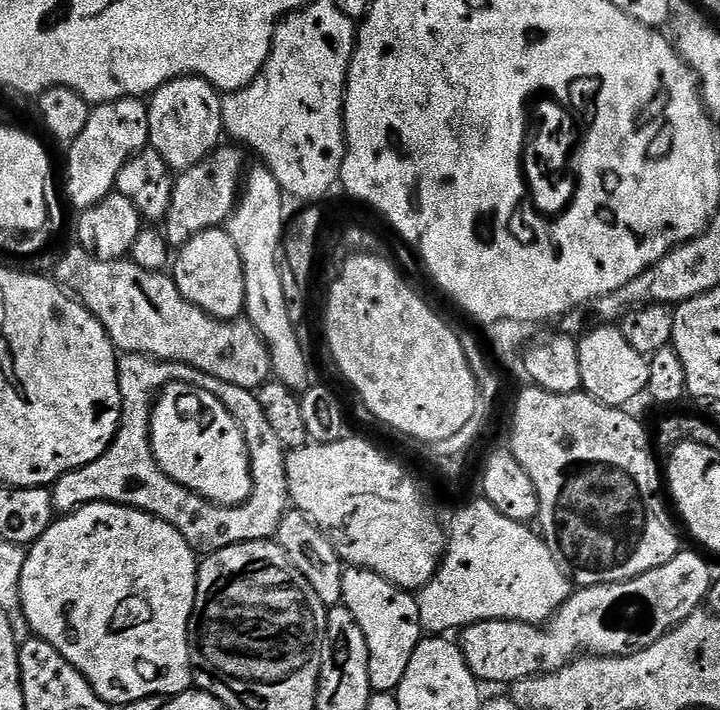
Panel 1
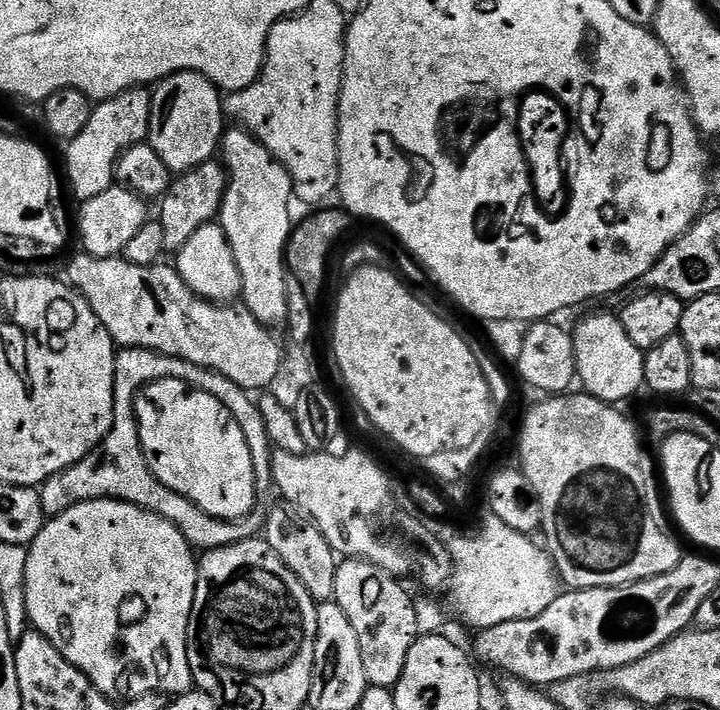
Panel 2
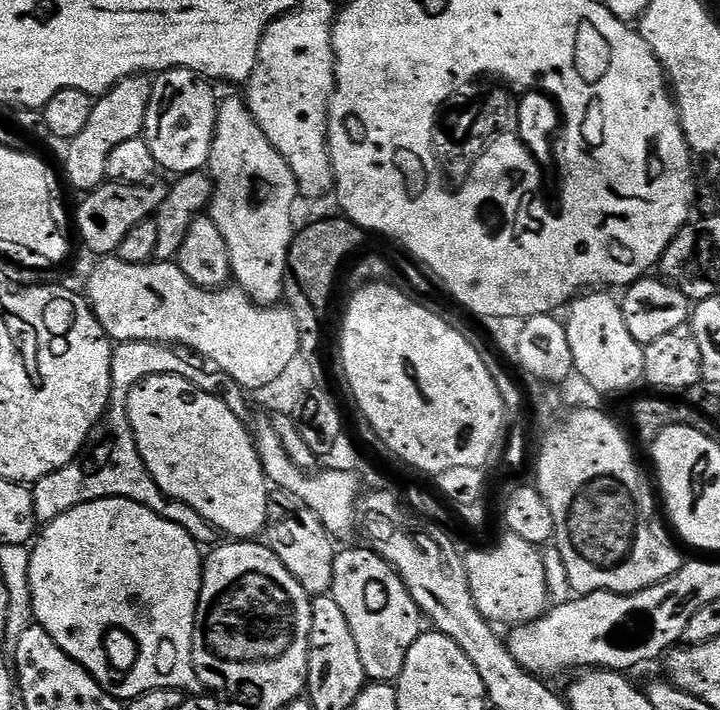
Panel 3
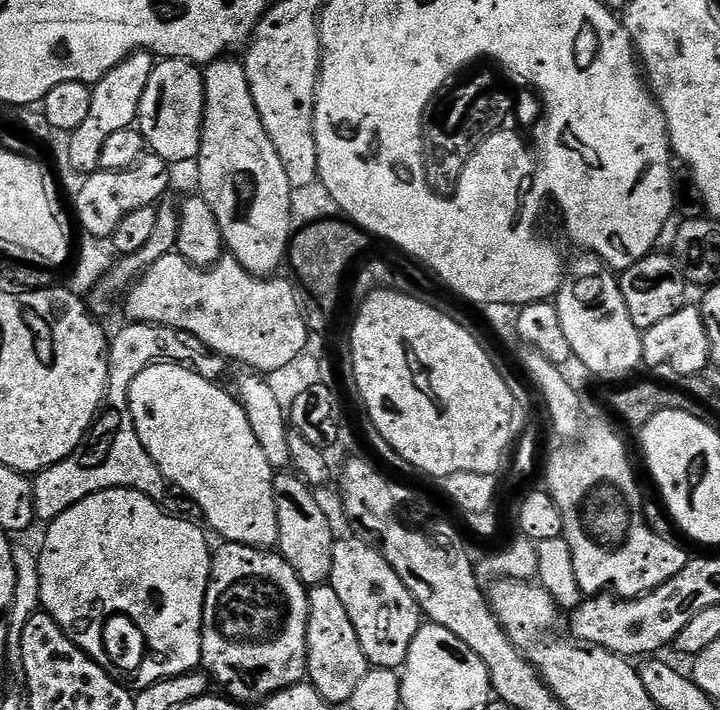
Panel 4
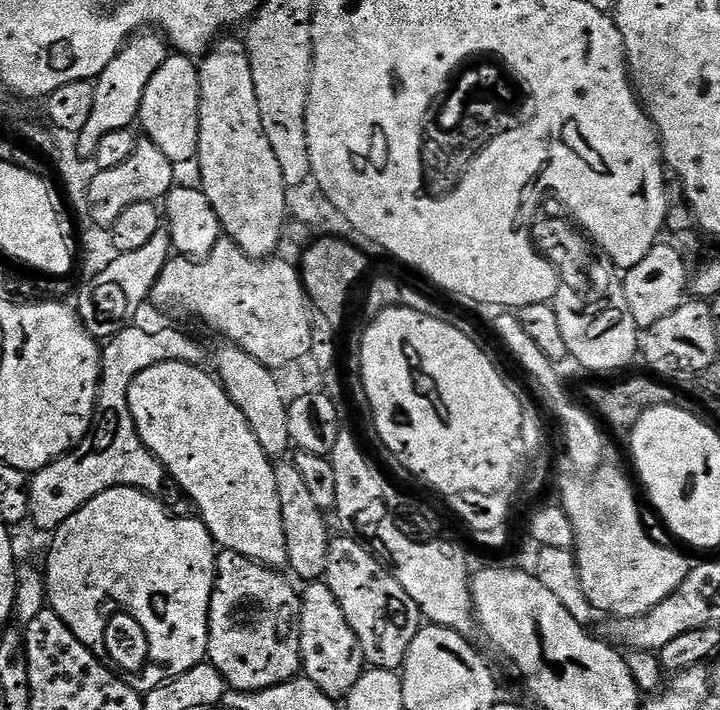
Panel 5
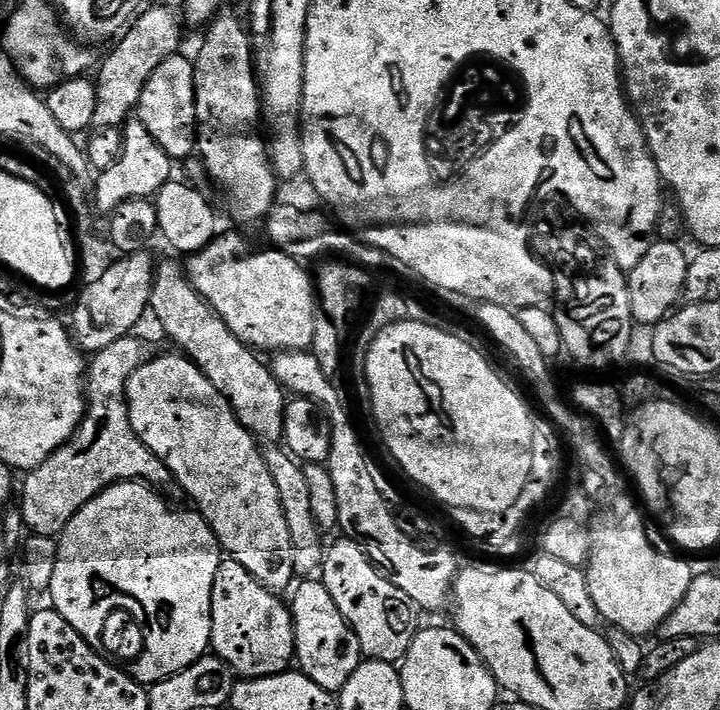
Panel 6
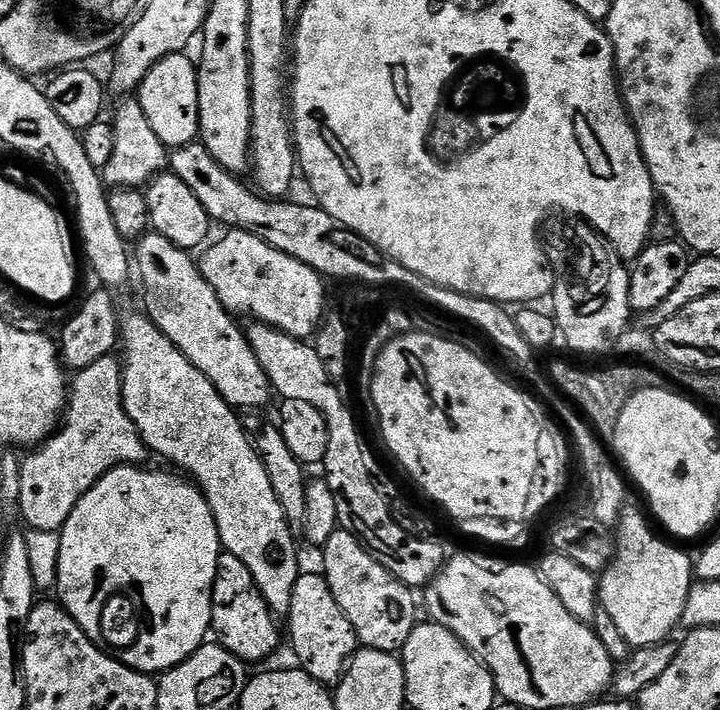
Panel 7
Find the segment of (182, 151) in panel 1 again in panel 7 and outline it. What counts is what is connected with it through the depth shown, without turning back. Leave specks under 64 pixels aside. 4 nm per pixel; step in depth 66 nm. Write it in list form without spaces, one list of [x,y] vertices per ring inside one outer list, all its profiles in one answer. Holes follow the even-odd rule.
[[[175,52],[159,60],[150,74],[146,74],[138,89],[138,99],[146,119],[150,121],[154,134],[158,134],[158,138],[162,138],[170,150],[197,143],[200,134],[196,69],[193,57],[191,60],[188,54]]]

